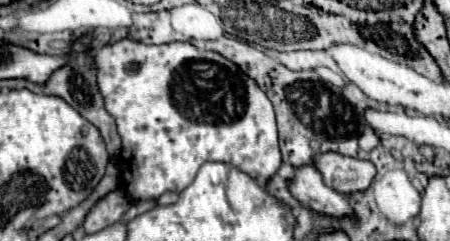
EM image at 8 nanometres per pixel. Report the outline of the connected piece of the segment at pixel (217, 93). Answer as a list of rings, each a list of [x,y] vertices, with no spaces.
[[[125,38],[103,46],[95,54],[95,62],[97,86],[105,100],[105,110],[115,118],[121,136],[121,180],[131,200],[157,200],[167,190],[185,190],[195,180],[203,162],[233,164],[259,184],[265,184],[279,170],[281,152],[271,100],[255,80],[221,54],[197,50],[189,42],[157,46]]]

